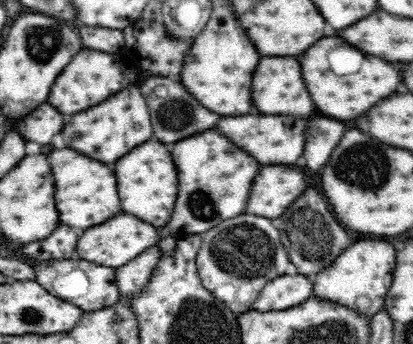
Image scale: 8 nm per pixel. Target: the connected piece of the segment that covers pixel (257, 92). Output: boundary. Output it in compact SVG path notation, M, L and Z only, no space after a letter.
M281 56L261 58L259 66L253 74L251 96L253 96L253 106L261 114L269 114L269 116L301 116L301 118L307 118L315 110L313 100L309 98L309 92L301 80L301 66L295 58L281 58Z

